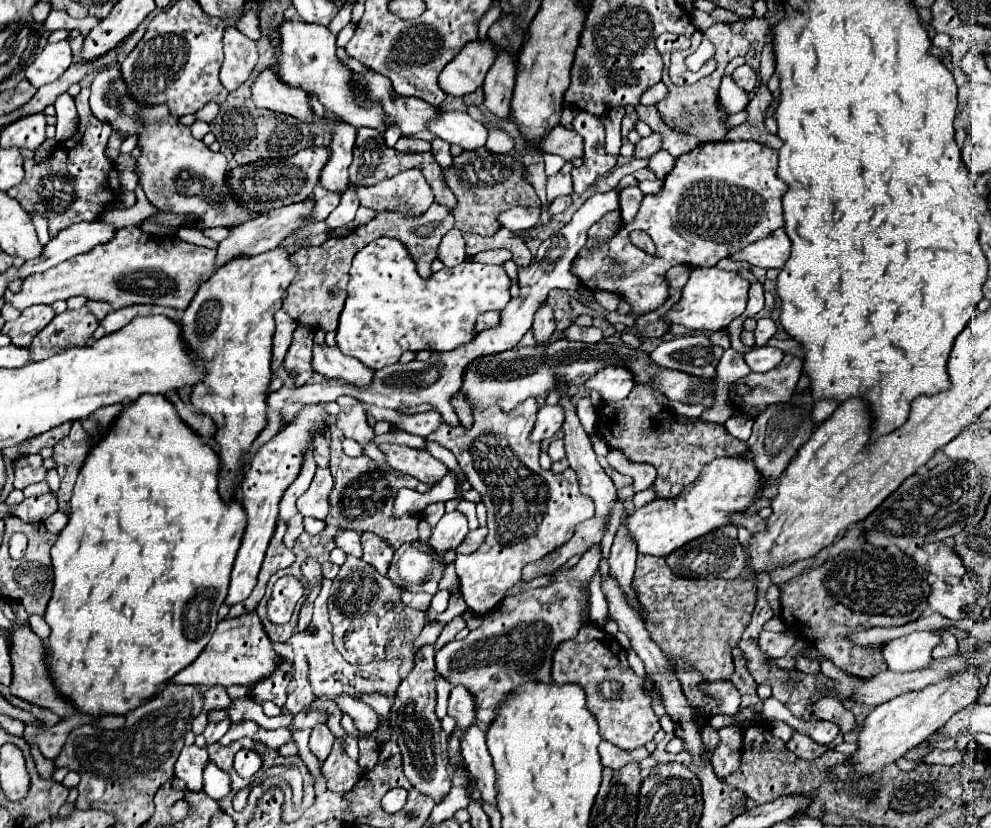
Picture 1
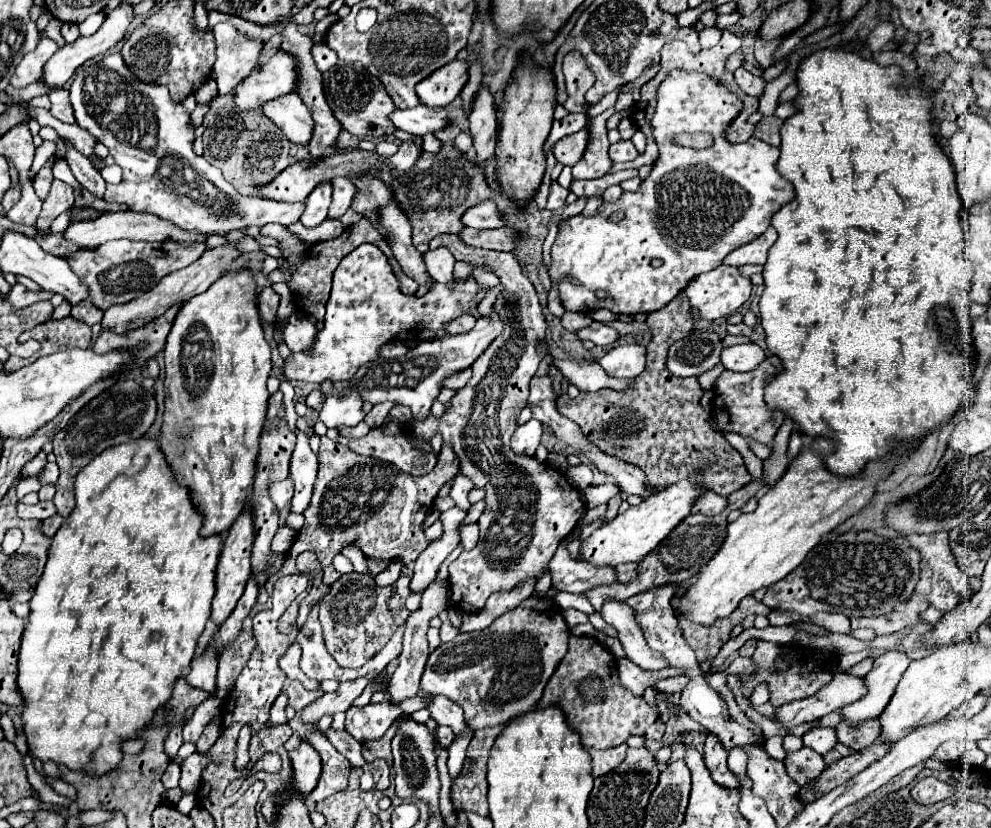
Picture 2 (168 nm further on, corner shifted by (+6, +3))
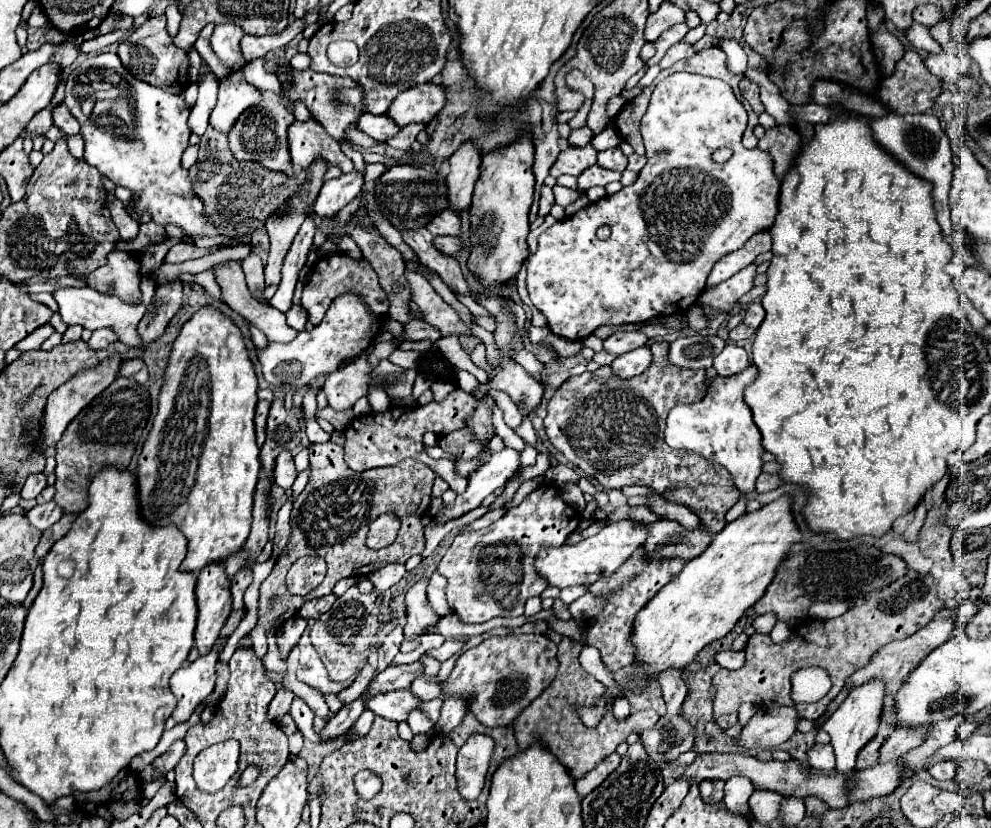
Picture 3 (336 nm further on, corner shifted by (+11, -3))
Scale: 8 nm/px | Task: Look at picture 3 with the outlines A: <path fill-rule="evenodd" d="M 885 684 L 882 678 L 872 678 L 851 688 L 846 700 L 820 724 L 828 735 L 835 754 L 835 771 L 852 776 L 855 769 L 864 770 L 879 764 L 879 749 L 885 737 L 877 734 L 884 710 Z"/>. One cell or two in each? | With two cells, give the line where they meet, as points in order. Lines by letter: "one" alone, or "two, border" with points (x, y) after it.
A: two, border (877, 734), (856, 754), (854, 763), (856, 768)

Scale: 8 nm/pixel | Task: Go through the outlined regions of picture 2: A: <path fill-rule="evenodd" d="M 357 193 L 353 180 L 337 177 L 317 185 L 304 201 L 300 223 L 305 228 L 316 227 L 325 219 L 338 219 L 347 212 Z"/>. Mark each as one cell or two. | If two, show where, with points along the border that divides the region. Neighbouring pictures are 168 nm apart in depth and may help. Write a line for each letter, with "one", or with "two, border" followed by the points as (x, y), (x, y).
A: two, border (330, 182), (331, 199), (327, 207), (328, 217)

